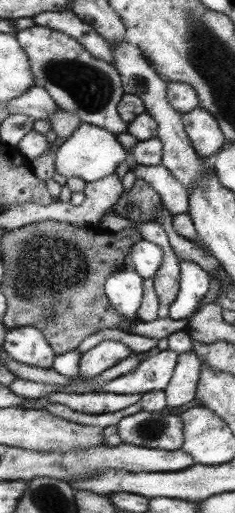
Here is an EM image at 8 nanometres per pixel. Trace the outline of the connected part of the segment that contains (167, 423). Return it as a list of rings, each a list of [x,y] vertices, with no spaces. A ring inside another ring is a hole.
[[[137,411],[121,418],[115,426],[124,444],[169,452],[179,450],[182,444],[179,415]]]

